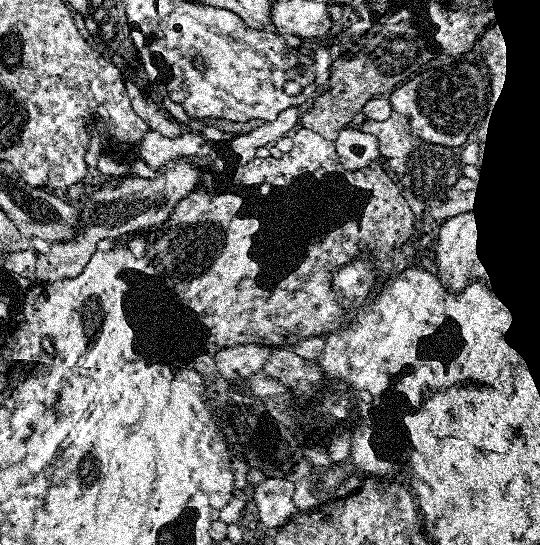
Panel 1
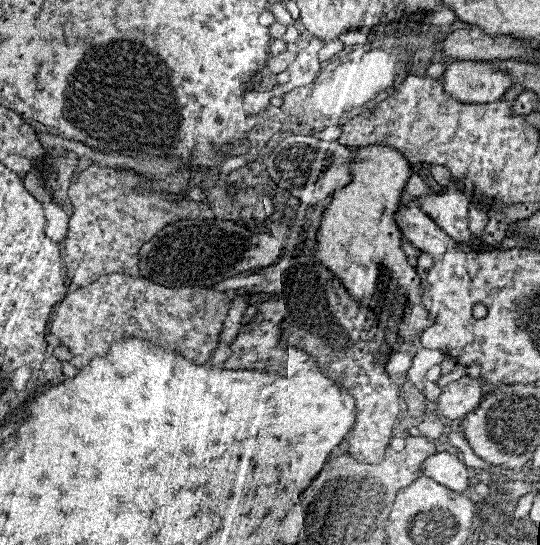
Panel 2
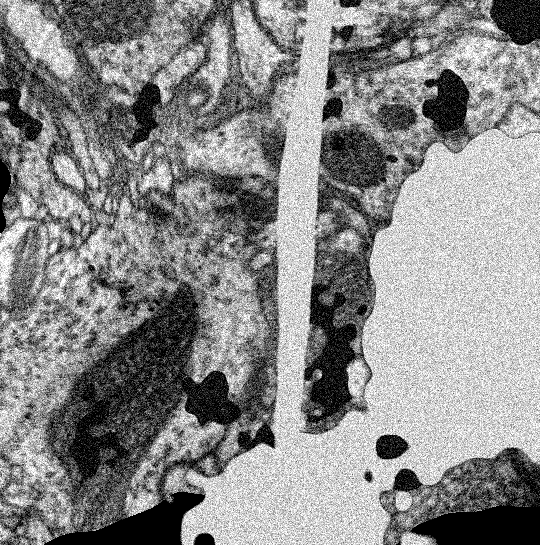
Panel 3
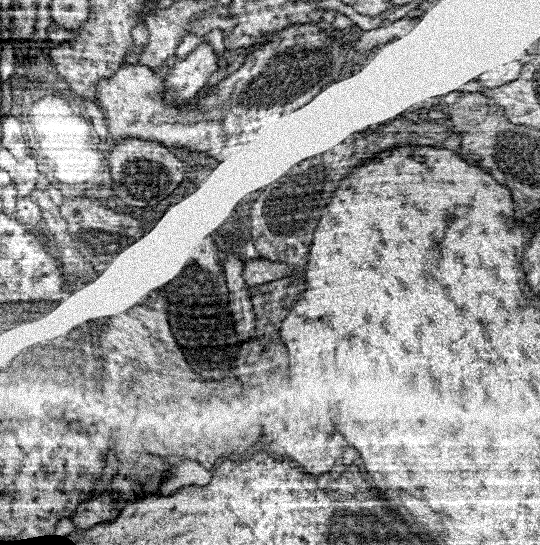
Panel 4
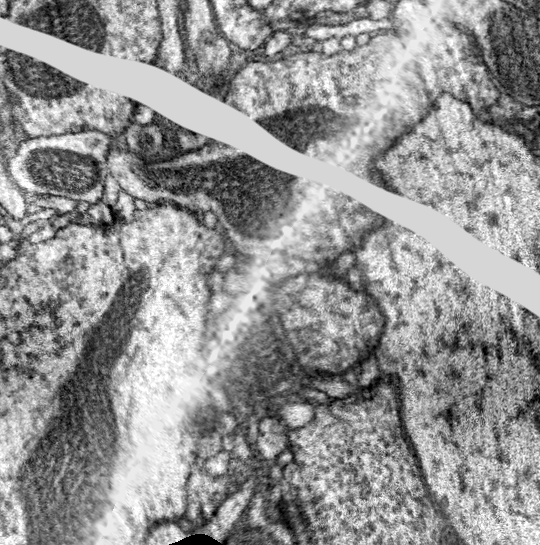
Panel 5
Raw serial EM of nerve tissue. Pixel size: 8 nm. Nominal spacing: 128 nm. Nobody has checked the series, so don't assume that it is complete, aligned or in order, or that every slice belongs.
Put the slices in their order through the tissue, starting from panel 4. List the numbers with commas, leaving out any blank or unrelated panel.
4, 2, 3, 5, 1

